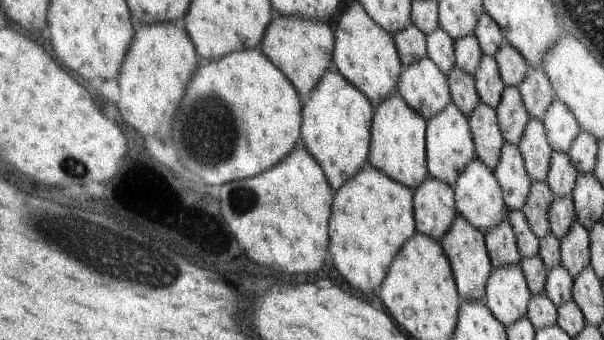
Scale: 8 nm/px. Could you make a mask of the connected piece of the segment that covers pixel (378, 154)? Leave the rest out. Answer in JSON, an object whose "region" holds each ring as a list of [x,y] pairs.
{"region":[[[395,90],[387,100],[375,105],[372,126],[372,149],[369,162],[381,172],[417,190],[431,176],[428,169],[426,130],[428,119],[413,110],[408,102]]]}

